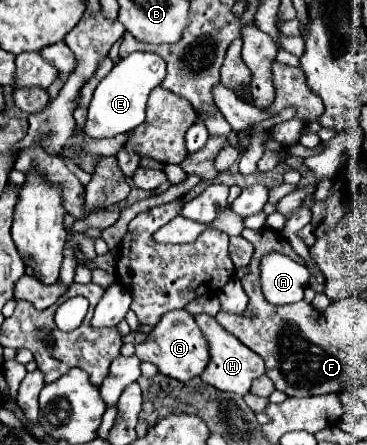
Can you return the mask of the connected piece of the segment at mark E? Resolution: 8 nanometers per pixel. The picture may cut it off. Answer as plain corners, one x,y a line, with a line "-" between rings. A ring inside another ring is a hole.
132,52
130,56
118,60
106,78
94,90
92,102
88,106
88,120
84,132
92,138
110,138
116,134
130,132
144,122
146,100
152,88
156,88
166,76
166,64
160,56
152,52

